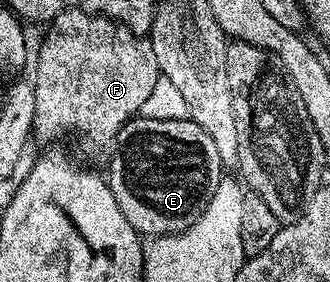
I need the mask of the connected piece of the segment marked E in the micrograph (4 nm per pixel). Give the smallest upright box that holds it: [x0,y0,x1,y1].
[108,114,224,237]

